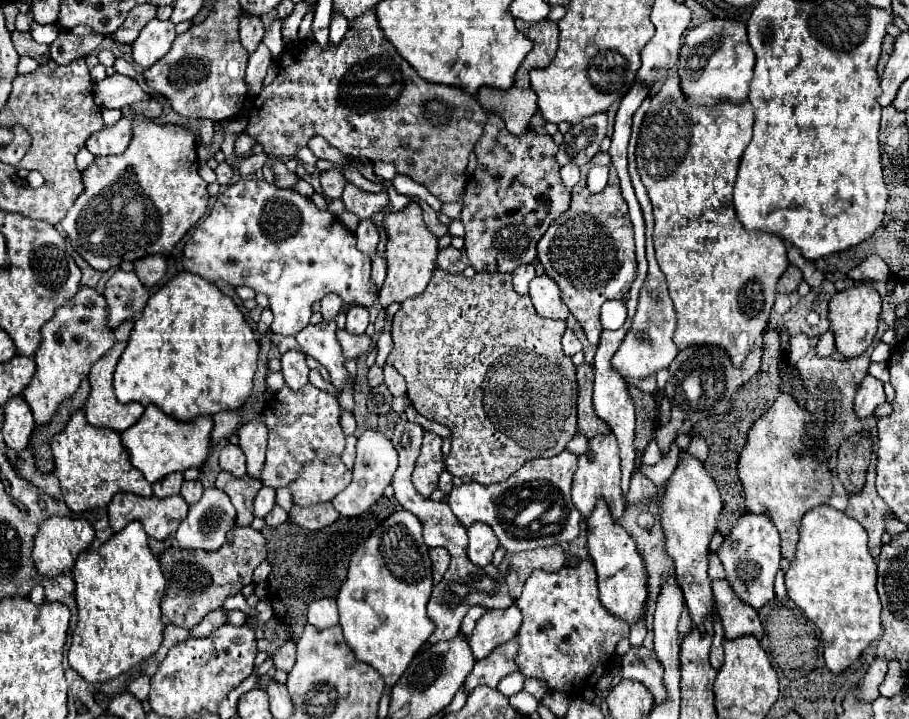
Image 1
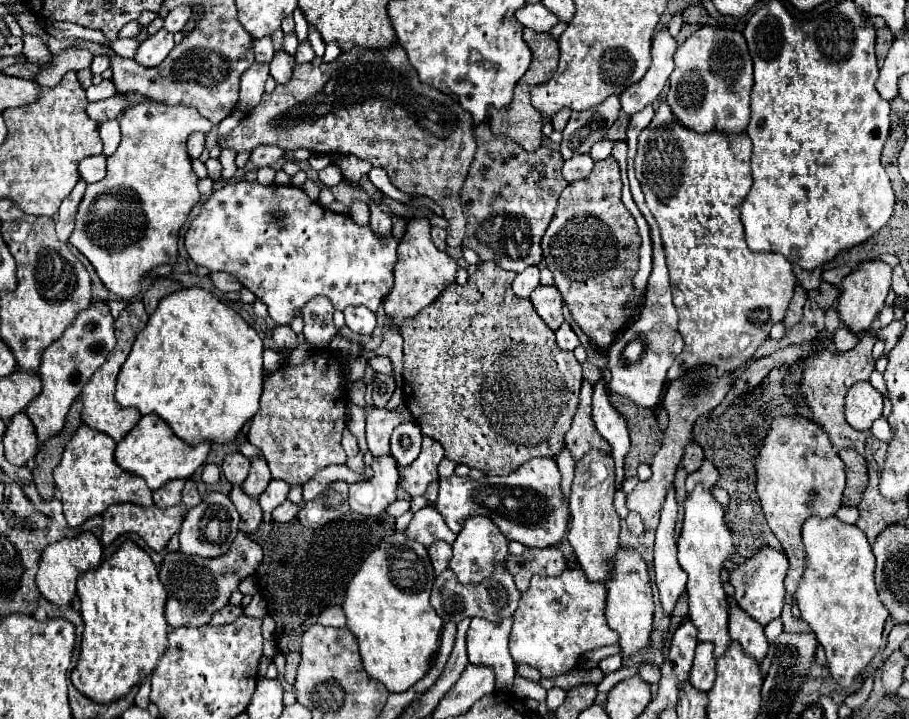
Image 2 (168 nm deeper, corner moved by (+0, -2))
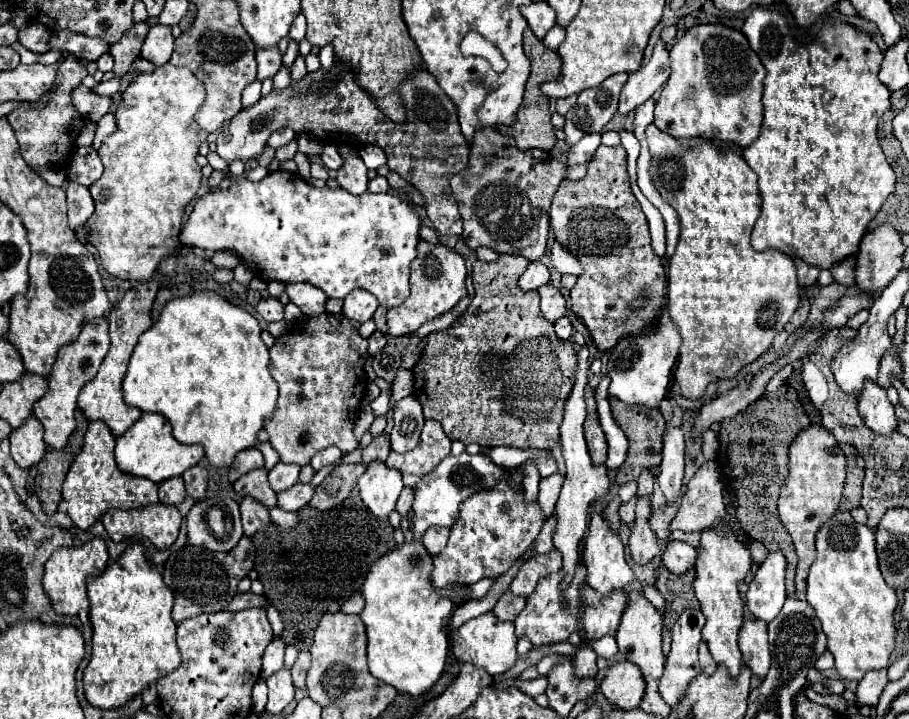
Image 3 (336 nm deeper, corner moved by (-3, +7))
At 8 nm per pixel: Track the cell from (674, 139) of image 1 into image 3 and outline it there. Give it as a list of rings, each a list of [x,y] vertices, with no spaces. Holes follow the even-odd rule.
[[[654,124],[648,126],[646,136],[652,152],[652,180],[660,196],[676,208],[682,226],[678,248],[668,262],[666,308],[682,338],[674,378],[682,394],[696,400],[710,382],[736,376],[736,372],[758,360],[772,346],[776,334],[784,330],[786,322],[800,306],[800,286],[790,256],[779,250],[756,251],[750,246],[750,232],[760,216],[762,198],[758,176],[742,158],[742,150],[718,150],[708,142],[684,148],[676,138],[658,130]]]

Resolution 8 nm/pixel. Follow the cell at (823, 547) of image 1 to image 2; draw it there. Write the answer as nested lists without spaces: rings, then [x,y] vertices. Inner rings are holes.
[[[809,517],[803,523],[801,537],[807,555],[807,569],[799,579],[795,601],[801,609],[801,617],[813,629],[827,653],[831,677],[839,685],[849,687],[879,651],[881,631],[889,617],[889,611],[879,601],[873,581],[875,557],[865,533],[837,517]]]

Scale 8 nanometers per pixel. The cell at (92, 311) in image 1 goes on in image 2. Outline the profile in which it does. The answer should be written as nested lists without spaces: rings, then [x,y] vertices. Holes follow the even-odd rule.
[[[91,301],[91,305],[85,311],[77,313],[77,319],[65,329],[65,335],[61,335],[57,343],[51,343],[45,349],[45,355],[37,371],[43,381],[43,389],[37,395],[37,399],[33,399],[25,409],[25,413],[35,425],[39,441],[45,441],[61,431],[71,403],[79,397],[83,385],[95,373],[95,369],[99,369],[105,363],[113,347],[115,347],[115,319],[109,311],[109,305],[105,301]]]

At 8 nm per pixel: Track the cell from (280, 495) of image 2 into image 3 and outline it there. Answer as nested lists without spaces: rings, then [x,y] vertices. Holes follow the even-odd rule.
[[[278,462],[268,472],[268,480],[270,480],[270,486],[274,492],[282,492],[282,490],[288,490],[292,484],[298,482],[298,474],[300,474],[300,466]]]

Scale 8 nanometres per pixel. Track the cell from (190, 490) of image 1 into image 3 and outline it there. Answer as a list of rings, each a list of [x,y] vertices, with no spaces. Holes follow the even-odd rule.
[[[192,466],[190,470],[186,470],[182,474],[184,482],[186,482],[186,492],[190,498],[194,500],[202,500],[204,492],[206,492],[206,478],[208,478],[208,470],[202,466]]]

